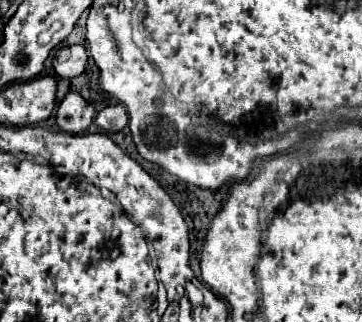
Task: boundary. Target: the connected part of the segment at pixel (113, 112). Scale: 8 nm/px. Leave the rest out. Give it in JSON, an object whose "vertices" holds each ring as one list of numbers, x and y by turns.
{"vertices":[[107,106,105,110,101,110,95,118,97,126,103,130,103,132,119,132,127,126,127,114,125,114,125,108,123,106]]}

